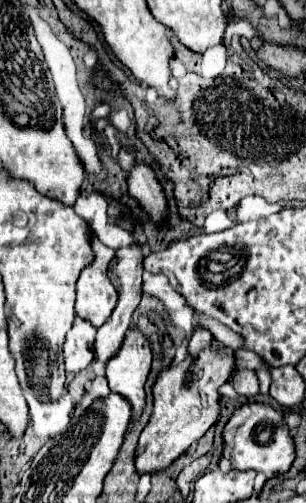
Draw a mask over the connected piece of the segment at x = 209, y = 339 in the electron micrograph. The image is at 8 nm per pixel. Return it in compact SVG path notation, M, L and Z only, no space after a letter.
M197 326L195 332L193 332L193 336L189 338L189 346L187 346L187 348L189 348L189 356L191 356L193 360L197 360L197 356L199 356L201 350L213 348L213 342L215 342L215 338L211 336L211 332L209 332L207 328Z

